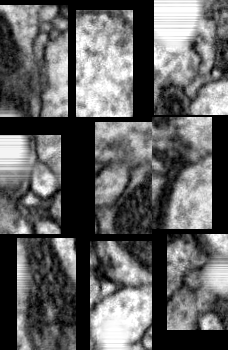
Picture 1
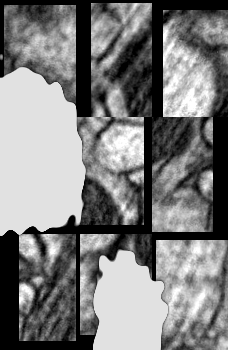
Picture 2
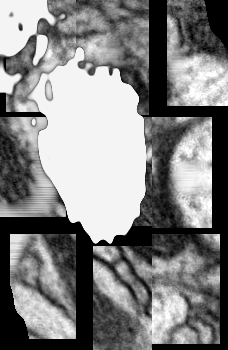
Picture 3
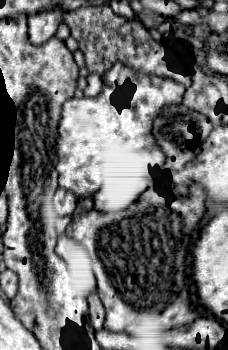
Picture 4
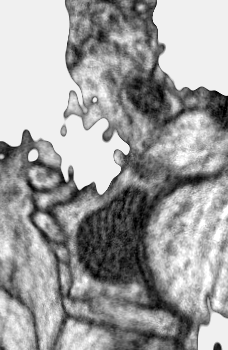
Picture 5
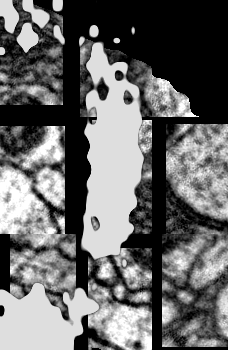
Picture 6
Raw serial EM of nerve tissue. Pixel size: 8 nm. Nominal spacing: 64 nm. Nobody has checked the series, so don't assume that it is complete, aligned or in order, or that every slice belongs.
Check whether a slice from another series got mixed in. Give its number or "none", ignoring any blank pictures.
none

